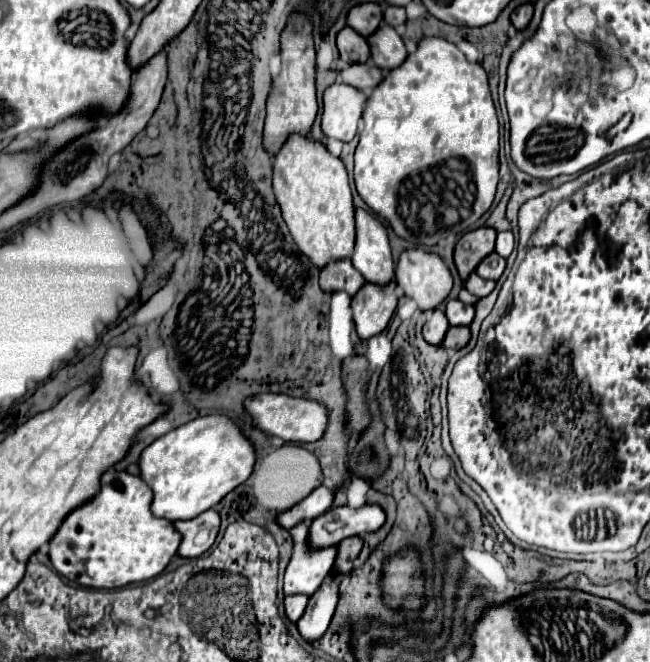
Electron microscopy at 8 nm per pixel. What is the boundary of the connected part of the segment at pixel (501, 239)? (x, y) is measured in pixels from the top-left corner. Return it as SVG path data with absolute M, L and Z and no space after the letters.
M500 232L498 238L496 238L496 252L502 258L508 258L512 250L514 250L514 236L512 236L512 232Z

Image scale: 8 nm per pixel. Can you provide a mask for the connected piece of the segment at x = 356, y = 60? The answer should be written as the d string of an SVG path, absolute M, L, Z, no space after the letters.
M348 26L338 34L336 44L340 50L340 58L346 64L364 64L370 58L370 46L366 38Z

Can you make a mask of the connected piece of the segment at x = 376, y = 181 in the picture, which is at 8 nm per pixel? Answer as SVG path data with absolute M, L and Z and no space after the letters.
M424 38L418 44L418 50L414 54L410 54L406 58L406 62L402 62L402 66L388 72L386 78L382 80L382 84L374 88L372 96L366 102L362 120L364 120L364 128L360 132L360 142L358 142L358 148L354 152L354 184L356 184L360 198L366 202L366 206L374 214L388 220L388 224L392 226L392 230L400 238L404 238L412 246L432 248L432 246L438 244L442 234L460 234L460 232L468 230L478 218L482 218L490 210L490 206L494 202L496 186L498 186L498 180L500 180L498 178L498 168L500 168L500 160L498 160L498 152L500 152L498 116L496 116L496 108L494 108L492 96L490 96L488 76L486 76L484 68L480 64L468 62L466 56L454 44L450 44L444 38Z

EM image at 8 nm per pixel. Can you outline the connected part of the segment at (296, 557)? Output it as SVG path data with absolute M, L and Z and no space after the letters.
M302 520L290 530L294 550L284 574L284 594L312 596L334 566L338 546L312 550L308 546L308 528L310 524Z

